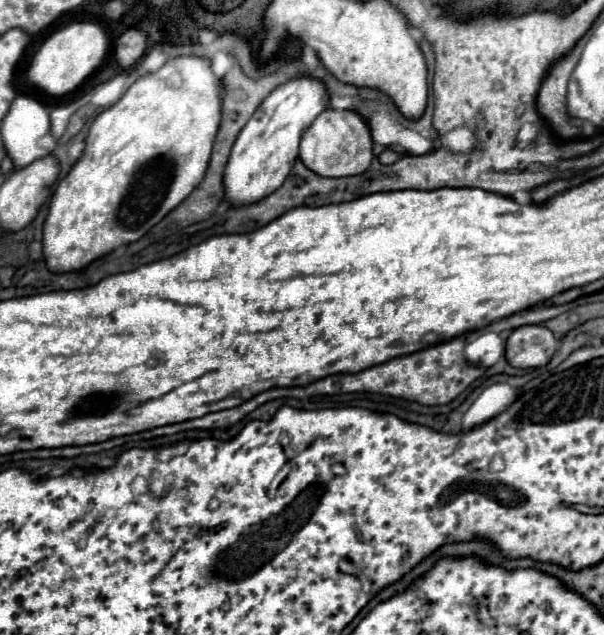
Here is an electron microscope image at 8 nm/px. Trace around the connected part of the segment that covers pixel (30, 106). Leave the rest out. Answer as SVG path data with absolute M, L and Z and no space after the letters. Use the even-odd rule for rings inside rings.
M17 96L1 126L5 150L11 156L15 168L23 168L29 162L49 154L49 150L43 148L39 142L47 132L47 108L31 96Z

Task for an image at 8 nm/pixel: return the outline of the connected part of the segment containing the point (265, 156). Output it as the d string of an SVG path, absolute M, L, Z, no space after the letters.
M299 76L277 86L237 136L229 166L225 168L225 198L235 206L243 206L275 192L285 182L299 156L301 134L327 106L327 86L317 78Z

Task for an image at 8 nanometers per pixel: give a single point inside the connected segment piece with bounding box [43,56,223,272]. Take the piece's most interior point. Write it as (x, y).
(144, 155)

